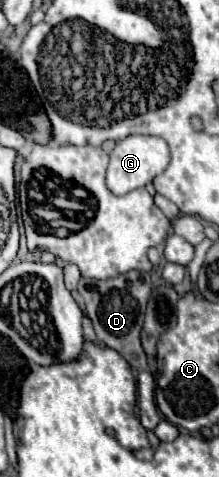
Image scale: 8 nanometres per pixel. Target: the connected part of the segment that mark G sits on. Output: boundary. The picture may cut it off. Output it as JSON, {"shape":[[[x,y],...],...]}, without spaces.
{"shape":[[[128,136],[124,140],[120,140],[116,144],[116,148],[110,152],[110,164],[108,164],[108,172],[106,172],[106,186],[112,194],[116,196],[124,196],[136,188],[146,186],[148,182],[152,182],[158,174],[164,172],[164,168],[168,166],[170,160],[170,150],[168,144],[156,136]]]}

